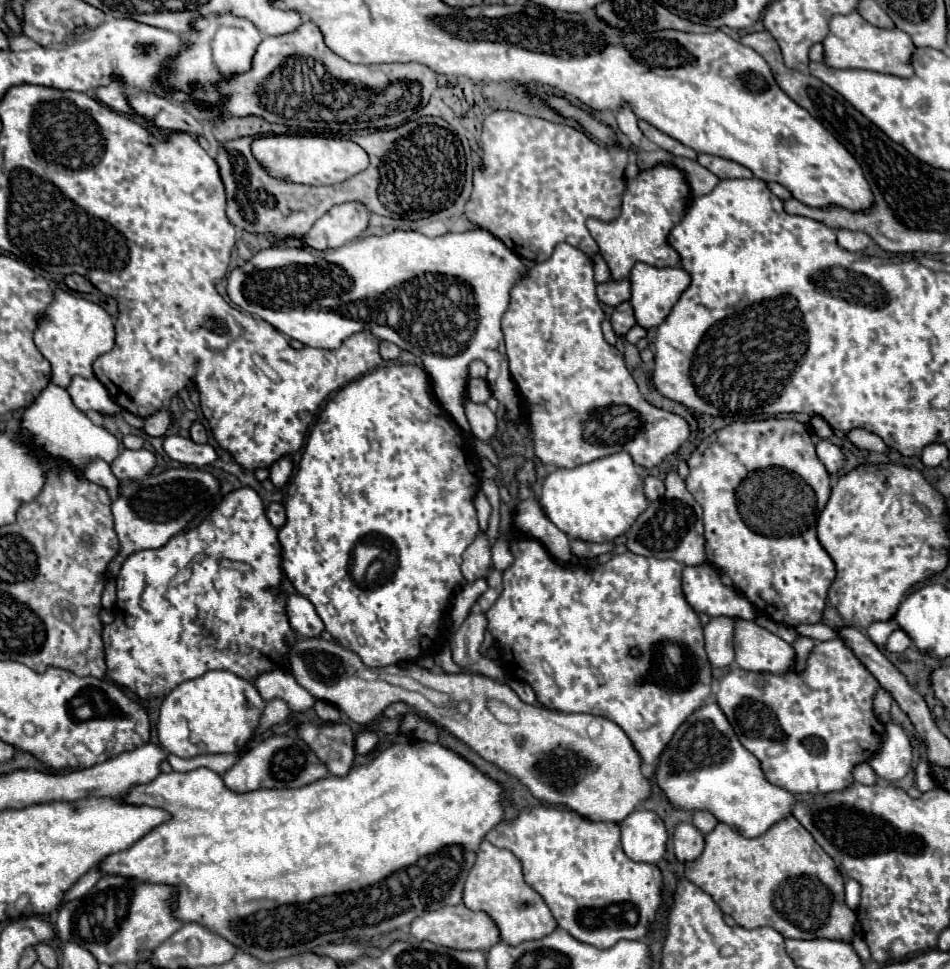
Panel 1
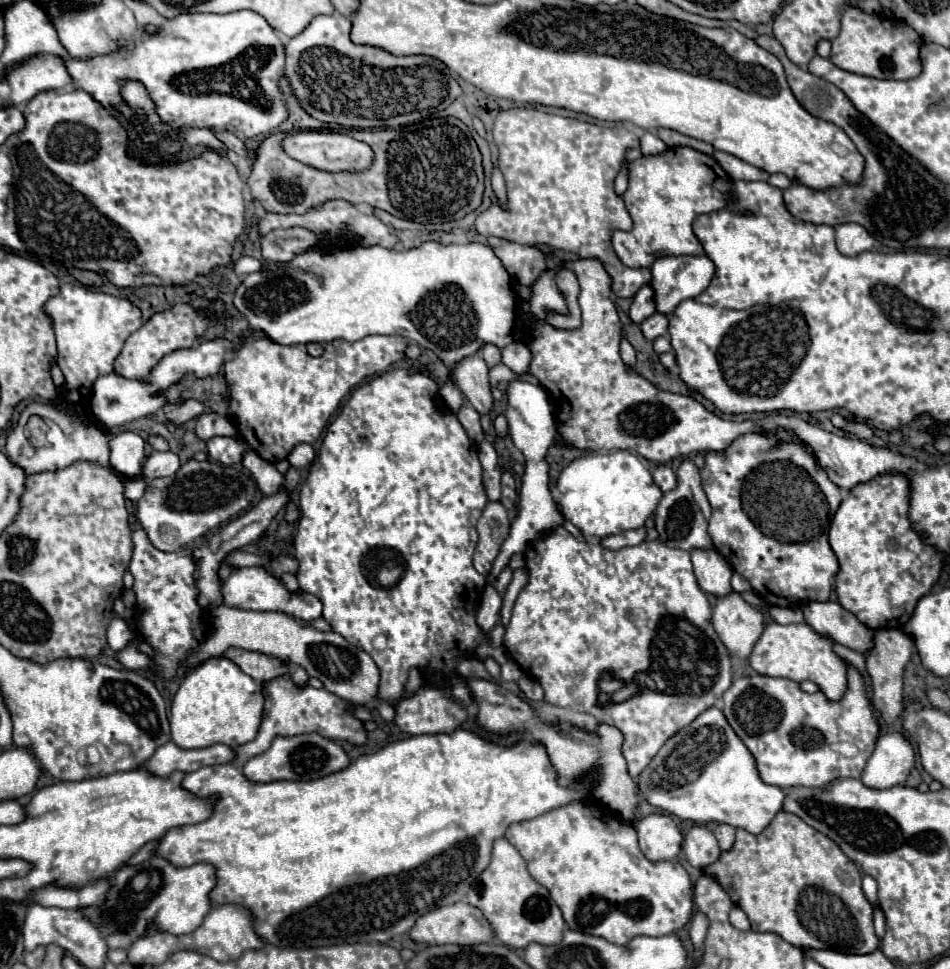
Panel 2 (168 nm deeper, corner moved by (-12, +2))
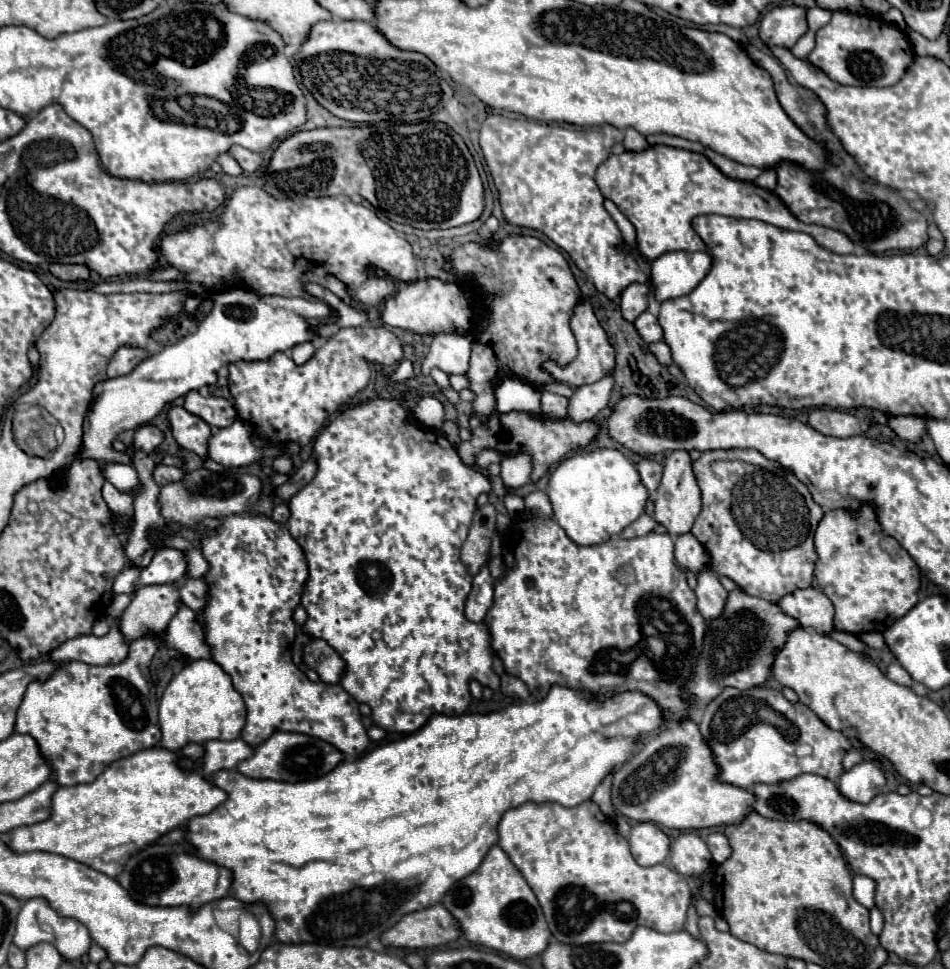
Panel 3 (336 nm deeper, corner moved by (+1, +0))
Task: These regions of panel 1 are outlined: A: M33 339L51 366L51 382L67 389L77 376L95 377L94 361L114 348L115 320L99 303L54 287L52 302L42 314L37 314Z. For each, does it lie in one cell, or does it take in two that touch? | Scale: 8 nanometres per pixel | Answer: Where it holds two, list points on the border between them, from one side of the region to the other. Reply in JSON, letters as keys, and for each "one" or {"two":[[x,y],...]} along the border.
{"A":"one"}

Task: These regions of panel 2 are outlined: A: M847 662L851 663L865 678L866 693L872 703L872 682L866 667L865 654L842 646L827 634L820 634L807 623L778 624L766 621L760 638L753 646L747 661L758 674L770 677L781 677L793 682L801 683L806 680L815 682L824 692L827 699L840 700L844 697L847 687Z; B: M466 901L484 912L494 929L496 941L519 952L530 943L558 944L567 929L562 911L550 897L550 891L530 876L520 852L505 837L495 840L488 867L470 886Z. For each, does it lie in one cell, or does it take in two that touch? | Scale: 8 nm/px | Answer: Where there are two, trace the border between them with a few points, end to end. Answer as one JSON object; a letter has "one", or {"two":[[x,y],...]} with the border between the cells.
{"A":{"two":[[820,635],[831,643],[832,650],[836,654],[847,661]]},"B":"one"}

